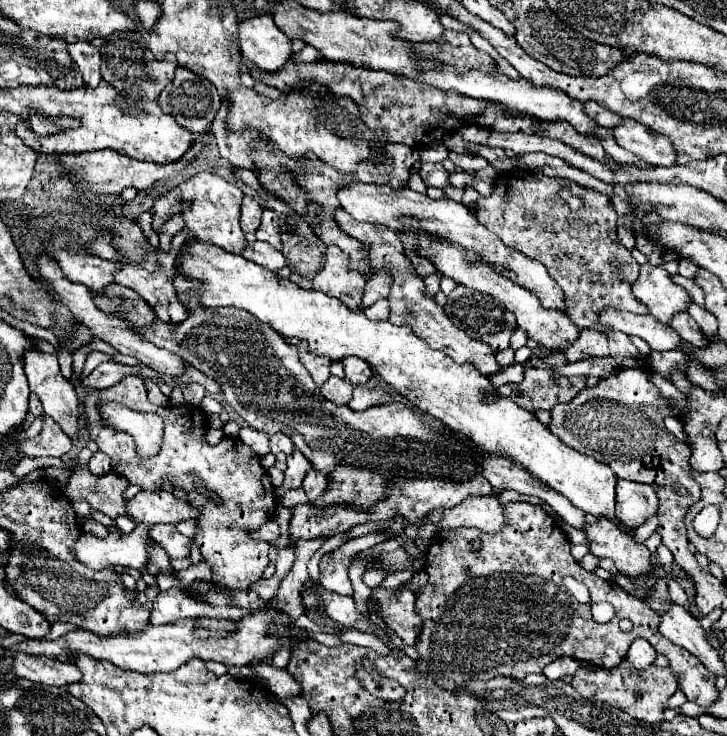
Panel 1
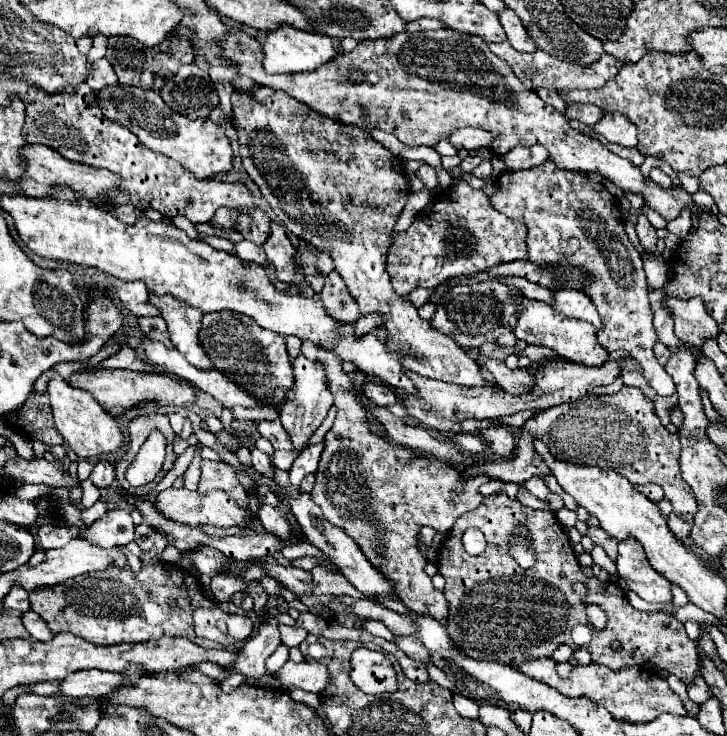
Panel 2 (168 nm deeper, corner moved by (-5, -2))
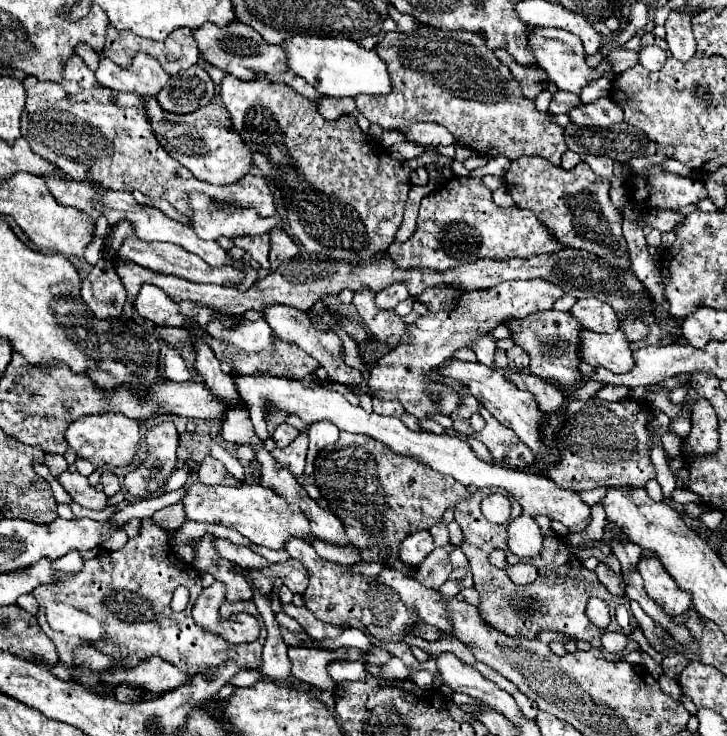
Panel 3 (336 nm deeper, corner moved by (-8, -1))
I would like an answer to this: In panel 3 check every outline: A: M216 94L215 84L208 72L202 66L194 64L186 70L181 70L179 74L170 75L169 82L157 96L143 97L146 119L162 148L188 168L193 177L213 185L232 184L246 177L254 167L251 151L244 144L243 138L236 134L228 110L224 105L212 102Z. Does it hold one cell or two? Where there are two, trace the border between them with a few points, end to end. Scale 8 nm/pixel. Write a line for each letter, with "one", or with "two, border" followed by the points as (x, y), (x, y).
A: two, border (155, 97), (166, 110), (177, 113), (194, 111), (207, 103), (212, 103)

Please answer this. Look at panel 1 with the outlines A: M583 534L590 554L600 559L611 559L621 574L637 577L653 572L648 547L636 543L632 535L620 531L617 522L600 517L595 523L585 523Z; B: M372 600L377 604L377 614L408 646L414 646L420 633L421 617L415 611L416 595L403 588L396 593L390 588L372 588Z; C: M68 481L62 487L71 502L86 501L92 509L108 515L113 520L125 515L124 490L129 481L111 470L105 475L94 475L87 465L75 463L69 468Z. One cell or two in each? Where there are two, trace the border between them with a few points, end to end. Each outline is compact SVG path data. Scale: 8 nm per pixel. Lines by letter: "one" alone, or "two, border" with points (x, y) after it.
A: one
B: one
C: one

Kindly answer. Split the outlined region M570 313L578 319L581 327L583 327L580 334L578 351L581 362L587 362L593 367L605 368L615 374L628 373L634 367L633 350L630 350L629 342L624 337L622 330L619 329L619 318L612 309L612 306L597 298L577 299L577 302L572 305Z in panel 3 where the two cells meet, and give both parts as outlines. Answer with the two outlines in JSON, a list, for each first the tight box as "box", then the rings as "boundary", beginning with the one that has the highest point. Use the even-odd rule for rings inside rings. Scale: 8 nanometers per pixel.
[{"box":[570,298,619,333],"boundary":[[[597,298],[577,299],[570,309],[581,327],[596,333],[619,330],[619,318],[612,306]]]},{"box":[578,329,634,374],"boundary":[[[583,329],[580,334],[578,353],[579,358],[581,358],[581,362],[587,362],[593,367],[605,368],[615,374],[628,373],[632,367],[634,367],[633,350],[630,350],[629,342],[627,342],[627,339],[624,337],[621,329],[616,330],[616,332],[613,333],[596,333],[592,332],[592,330]]]}]

